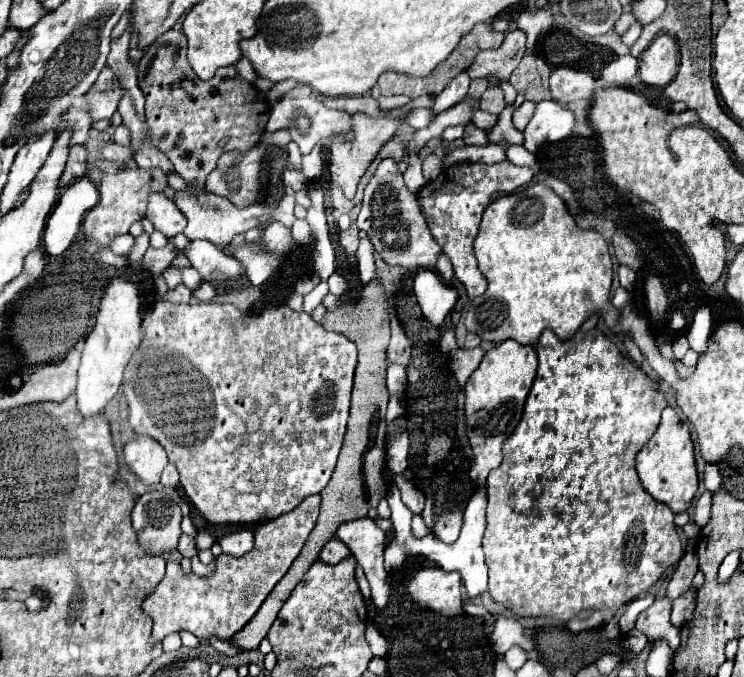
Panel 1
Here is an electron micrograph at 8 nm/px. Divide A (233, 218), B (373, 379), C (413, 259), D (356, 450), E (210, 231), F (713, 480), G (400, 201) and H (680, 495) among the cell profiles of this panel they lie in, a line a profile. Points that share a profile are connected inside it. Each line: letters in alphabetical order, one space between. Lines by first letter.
A E
B D
C G
F
H

